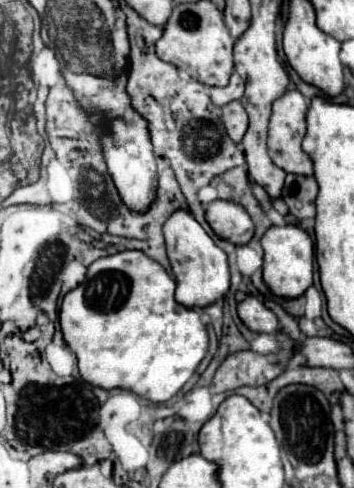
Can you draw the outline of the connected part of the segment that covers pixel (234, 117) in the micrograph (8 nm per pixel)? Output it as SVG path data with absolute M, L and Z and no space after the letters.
M233 101L233 103L227 103L223 107L223 115L221 115L221 121L227 129L227 135L239 143L247 131L247 113L243 109L243 105L239 101Z

